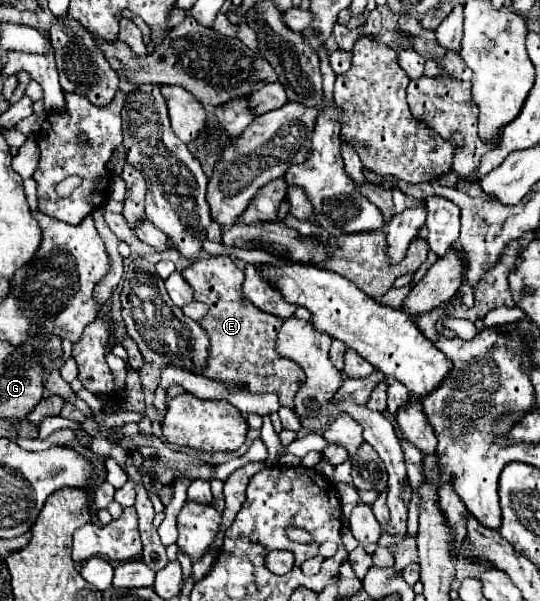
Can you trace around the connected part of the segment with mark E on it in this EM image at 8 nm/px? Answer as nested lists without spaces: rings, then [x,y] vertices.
[[[221,255],[199,259],[181,275],[193,287],[195,301],[209,305],[207,317],[199,321],[211,339],[209,367],[203,371],[203,375],[229,385],[243,385],[251,393],[275,393],[279,395],[281,405],[293,409],[293,397],[305,383],[305,373],[301,365],[275,353],[275,341],[283,319],[263,313],[261,309],[255,309],[255,305],[247,305],[247,299],[243,297],[245,273],[233,263],[231,257]]]

